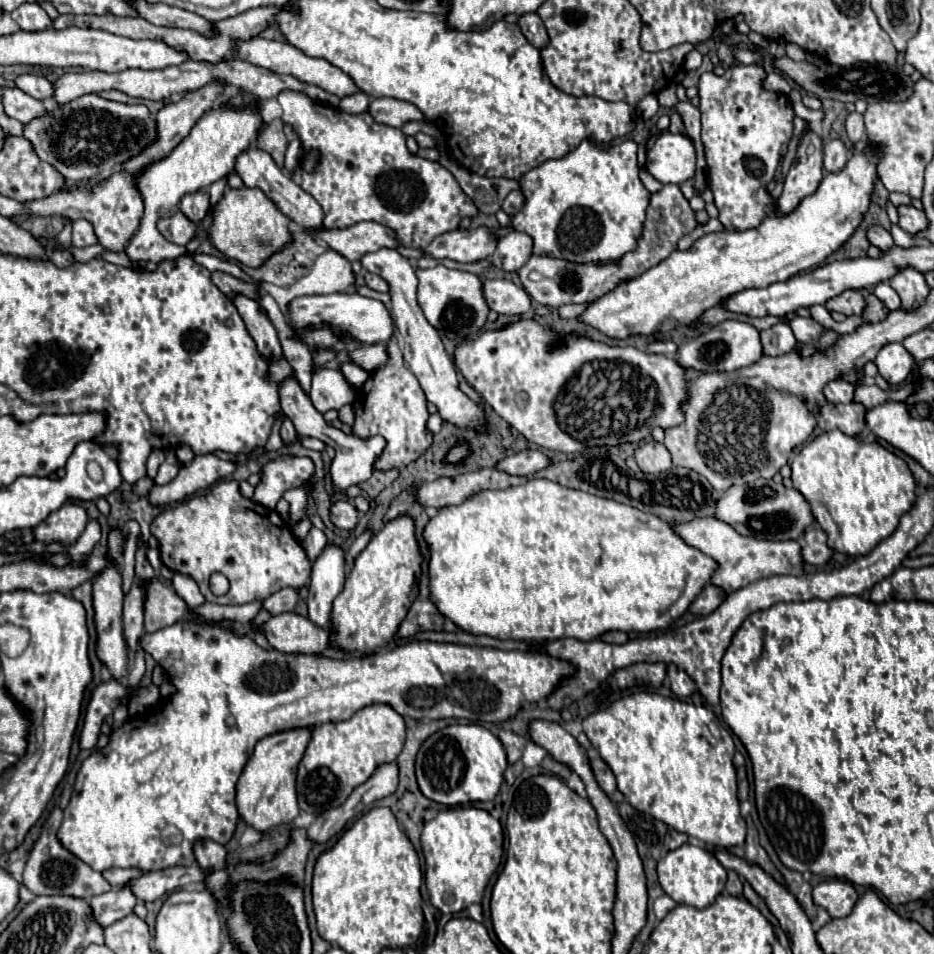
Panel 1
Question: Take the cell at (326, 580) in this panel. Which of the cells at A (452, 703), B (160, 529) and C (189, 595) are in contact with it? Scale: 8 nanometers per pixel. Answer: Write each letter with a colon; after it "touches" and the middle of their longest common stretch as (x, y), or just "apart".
A: apart
B: touches (310, 571)
C: apart

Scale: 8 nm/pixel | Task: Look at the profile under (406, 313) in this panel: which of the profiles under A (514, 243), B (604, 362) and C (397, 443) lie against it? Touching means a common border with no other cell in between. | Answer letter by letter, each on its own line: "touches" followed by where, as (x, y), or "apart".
A: apart
B: touches (455, 368)
C: touches (414, 376)

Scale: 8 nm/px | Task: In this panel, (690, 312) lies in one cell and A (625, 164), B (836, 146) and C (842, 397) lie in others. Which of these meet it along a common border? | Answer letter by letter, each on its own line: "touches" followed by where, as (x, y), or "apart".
A: apart
B: touches (840, 170)
C: apart

